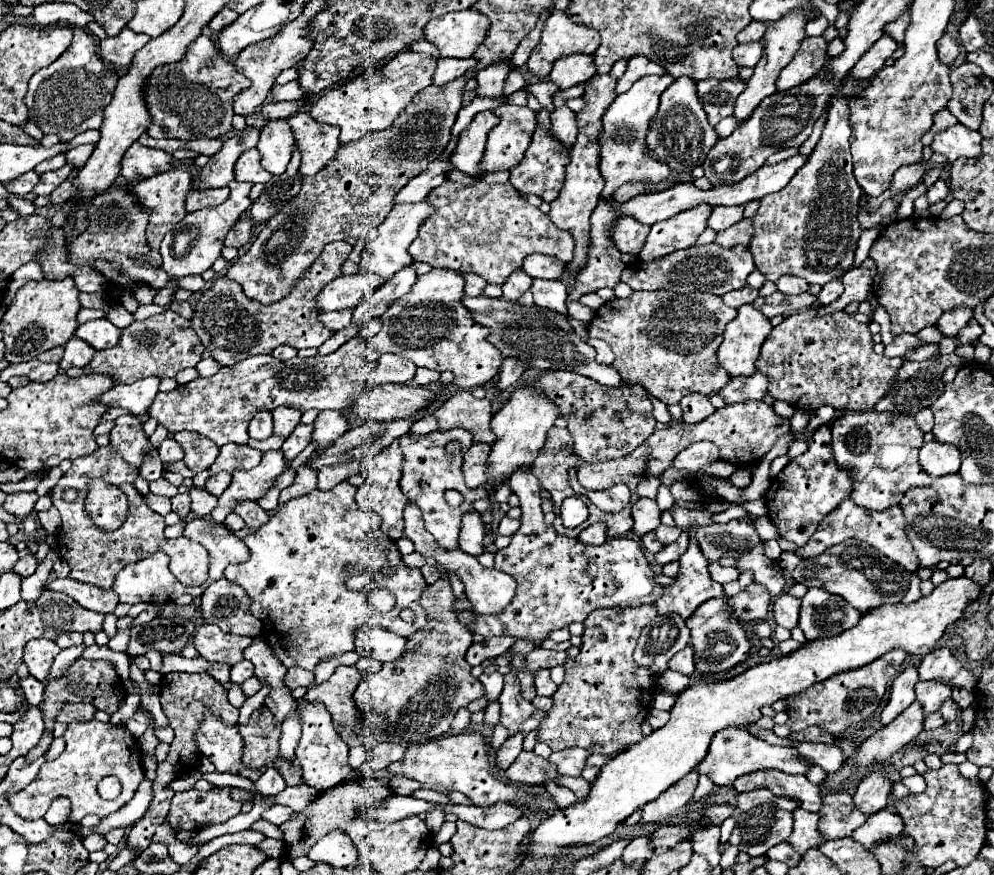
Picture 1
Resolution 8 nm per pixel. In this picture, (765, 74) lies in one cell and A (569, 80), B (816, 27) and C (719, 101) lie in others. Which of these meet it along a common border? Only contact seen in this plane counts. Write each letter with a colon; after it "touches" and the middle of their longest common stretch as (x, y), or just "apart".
A: apart
B: touches (805, 27)
C: touches (738, 96)

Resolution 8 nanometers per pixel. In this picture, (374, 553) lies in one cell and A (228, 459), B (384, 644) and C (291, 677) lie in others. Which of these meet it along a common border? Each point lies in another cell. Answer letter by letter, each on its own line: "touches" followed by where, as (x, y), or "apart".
A: apart
B: touches (394, 632)
C: touches (301, 668)

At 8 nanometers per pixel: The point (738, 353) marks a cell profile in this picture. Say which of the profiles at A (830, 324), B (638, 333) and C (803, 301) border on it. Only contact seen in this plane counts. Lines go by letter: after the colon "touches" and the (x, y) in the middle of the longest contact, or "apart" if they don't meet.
A: touches (760, 349)
B: touches (720, 344)
C: touches (759, 311)

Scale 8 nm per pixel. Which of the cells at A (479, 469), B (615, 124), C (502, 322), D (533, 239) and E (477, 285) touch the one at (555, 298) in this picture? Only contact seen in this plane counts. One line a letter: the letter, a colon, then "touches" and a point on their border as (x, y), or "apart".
A: apart
B: apart
C: touches (551, 309)
D: apart
E: apart

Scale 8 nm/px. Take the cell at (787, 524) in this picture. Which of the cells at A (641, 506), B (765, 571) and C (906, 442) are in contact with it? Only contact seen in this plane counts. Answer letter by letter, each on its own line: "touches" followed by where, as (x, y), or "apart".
A: apart
B: apart
C: touches (832, 452)

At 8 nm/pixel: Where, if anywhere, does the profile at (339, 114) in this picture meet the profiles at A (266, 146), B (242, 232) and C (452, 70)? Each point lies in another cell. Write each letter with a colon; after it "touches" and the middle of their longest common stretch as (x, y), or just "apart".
A: apart
B: apart
C: touches (434, 71)

